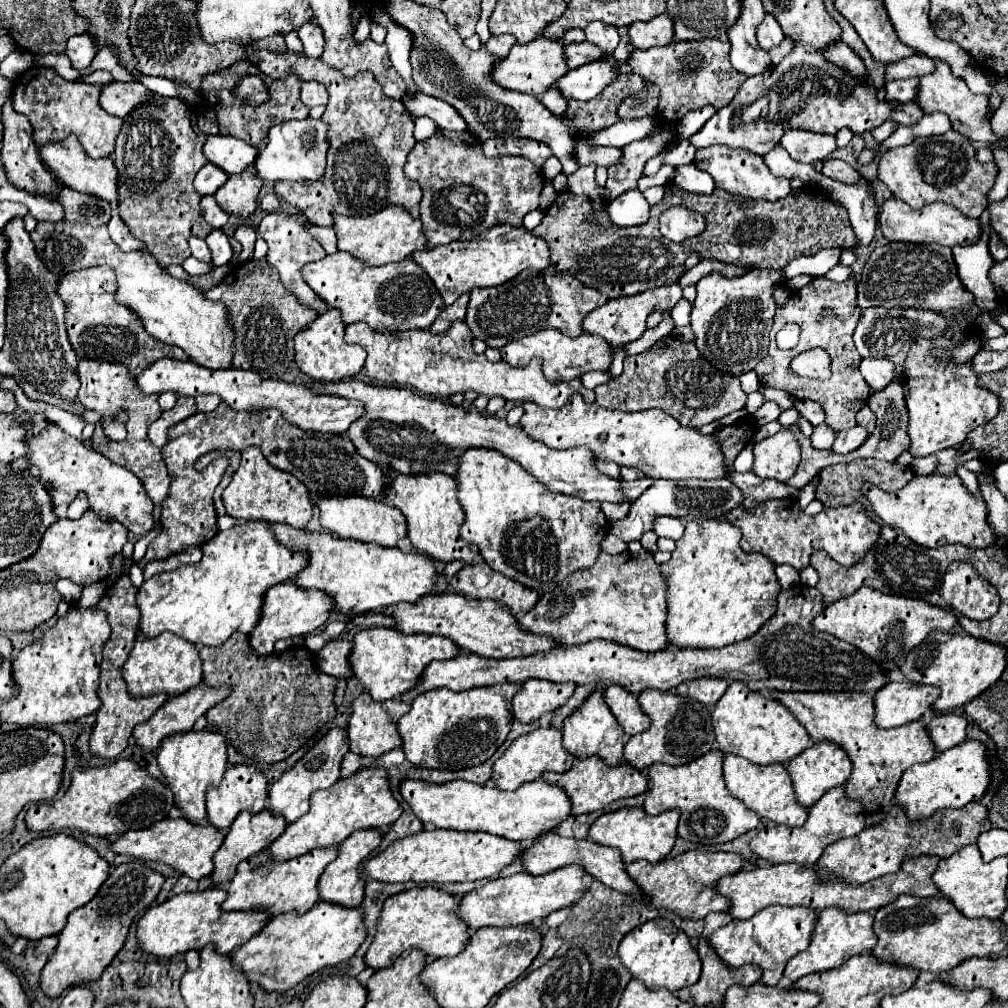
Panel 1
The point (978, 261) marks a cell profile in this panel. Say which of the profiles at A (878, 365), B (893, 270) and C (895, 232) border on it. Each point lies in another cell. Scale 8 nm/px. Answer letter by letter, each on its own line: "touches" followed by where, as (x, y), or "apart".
A: apart
B: touches (964, 285)
C: touches (978, 237)

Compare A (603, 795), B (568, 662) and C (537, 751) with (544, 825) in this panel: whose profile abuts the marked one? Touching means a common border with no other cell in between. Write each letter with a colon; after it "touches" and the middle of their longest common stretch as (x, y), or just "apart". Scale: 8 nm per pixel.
A: touches (560, 788)
B: apart
C: touches (515, 788)

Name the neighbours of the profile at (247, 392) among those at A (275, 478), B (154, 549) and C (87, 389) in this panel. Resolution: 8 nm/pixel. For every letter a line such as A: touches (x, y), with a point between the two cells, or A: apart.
A: apart
B: touches (283, 417)
C: touches (141, 390)

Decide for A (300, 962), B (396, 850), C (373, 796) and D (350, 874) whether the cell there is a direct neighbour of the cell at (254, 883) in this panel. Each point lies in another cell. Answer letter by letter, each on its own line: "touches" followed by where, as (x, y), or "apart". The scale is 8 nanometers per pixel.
A: touches (296, 912)
B: apart
C: touches (297, 856)
D: touches (322, 872)

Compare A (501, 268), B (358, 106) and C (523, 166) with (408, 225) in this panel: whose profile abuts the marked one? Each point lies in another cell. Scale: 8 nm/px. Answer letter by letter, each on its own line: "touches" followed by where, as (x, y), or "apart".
A: touches (416, 251)
B: touches (370, 214)
C: touches (422, 230)

